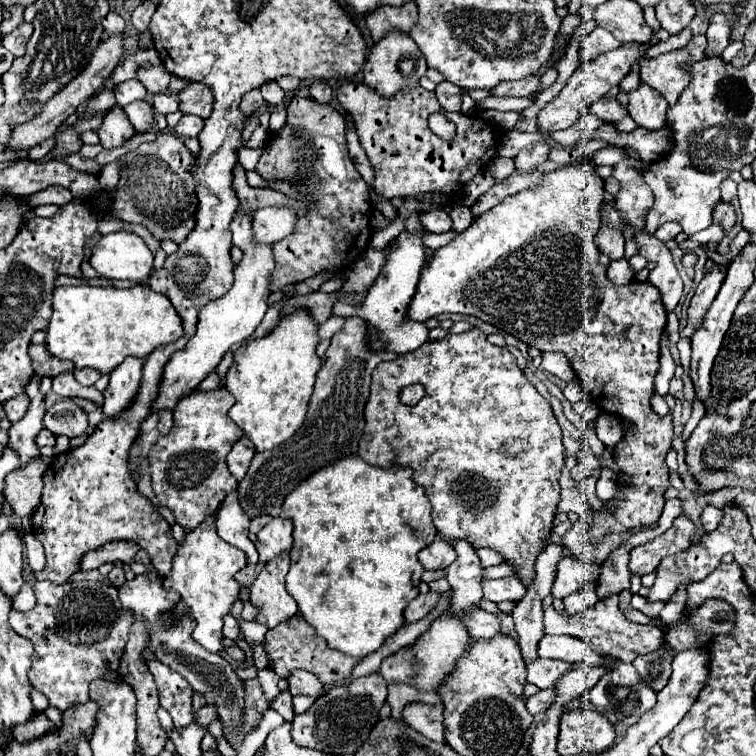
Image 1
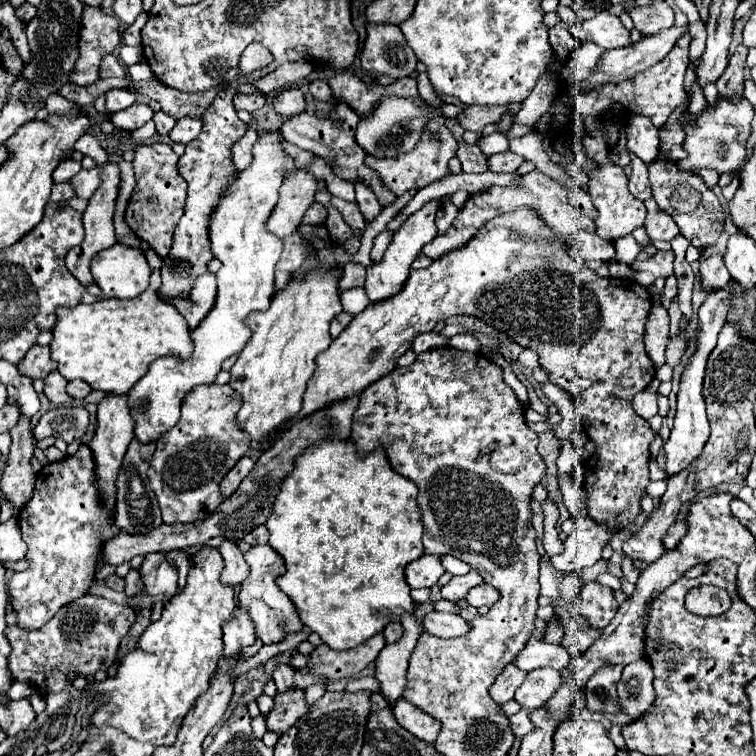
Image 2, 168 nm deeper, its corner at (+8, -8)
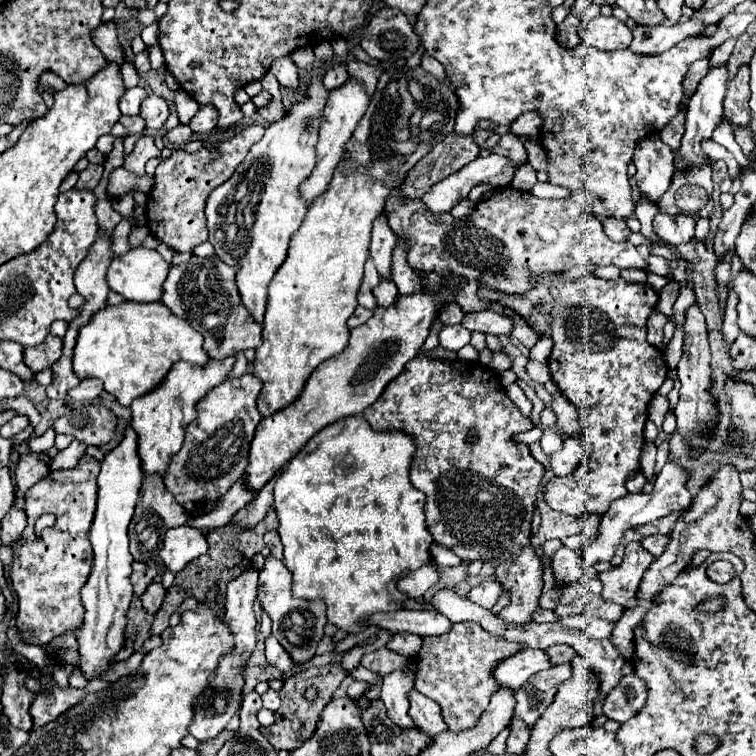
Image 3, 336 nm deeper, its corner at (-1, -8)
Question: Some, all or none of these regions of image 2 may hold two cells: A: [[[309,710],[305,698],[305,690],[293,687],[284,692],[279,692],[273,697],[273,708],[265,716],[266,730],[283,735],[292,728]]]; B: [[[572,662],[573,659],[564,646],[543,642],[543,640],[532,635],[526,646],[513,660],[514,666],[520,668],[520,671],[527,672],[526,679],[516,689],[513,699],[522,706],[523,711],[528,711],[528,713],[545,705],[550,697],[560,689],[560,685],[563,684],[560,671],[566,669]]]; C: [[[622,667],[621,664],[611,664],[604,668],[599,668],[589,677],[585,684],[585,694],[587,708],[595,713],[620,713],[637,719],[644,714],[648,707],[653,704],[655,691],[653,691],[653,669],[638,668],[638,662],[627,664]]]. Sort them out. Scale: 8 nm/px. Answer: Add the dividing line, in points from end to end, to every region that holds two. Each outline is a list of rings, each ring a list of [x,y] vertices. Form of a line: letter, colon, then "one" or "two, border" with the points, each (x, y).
A: one
B: two, border (559, 671), (553, 667), (545, 666), (537, 667), (527, 673)
C: two, border (623, 667), (620, 677), (615, 684), (616, 702), (621, 711)

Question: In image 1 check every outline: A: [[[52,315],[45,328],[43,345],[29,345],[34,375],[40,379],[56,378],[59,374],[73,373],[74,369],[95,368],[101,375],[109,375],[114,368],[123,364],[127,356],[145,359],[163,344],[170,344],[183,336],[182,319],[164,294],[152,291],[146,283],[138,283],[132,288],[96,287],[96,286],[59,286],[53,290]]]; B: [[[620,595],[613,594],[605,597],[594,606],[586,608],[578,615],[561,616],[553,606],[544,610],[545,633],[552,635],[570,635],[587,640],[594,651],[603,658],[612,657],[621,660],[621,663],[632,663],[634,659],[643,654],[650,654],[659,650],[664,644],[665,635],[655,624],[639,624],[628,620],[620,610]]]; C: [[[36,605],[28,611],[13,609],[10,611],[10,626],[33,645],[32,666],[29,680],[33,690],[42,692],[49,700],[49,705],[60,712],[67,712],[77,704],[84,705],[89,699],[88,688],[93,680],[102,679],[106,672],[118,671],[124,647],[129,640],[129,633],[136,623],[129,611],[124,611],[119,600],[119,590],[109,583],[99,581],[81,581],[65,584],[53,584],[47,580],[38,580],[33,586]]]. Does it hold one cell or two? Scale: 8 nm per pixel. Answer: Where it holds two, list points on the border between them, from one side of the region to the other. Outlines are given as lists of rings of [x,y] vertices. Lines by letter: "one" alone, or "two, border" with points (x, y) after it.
A: two, border (43, 344), (50, 354), (59, 359), (69, 360), (75, 368)
B: one
C: one

